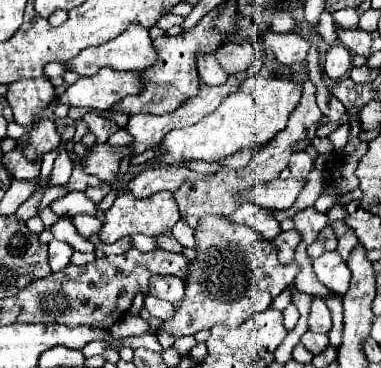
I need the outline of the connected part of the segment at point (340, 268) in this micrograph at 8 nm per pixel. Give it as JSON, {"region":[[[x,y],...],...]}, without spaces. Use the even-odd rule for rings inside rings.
{"region":[[[325,252],[323,256],[319,256],[317,260],[313,260],[313,270],[319,278],[319,282],[335,292],[335,294],[345,294],[349,288],[349,280],[351,280],[351,272],[345,264],[345,260],[339,256],[339,252]]]}

